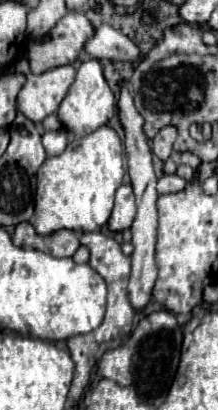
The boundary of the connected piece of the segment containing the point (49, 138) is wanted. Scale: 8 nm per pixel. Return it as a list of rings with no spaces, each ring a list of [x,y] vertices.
[[[45,131],[43,133],[43,147],[49,157],[61,155],[67,147],[67,135],[63,131]]]

